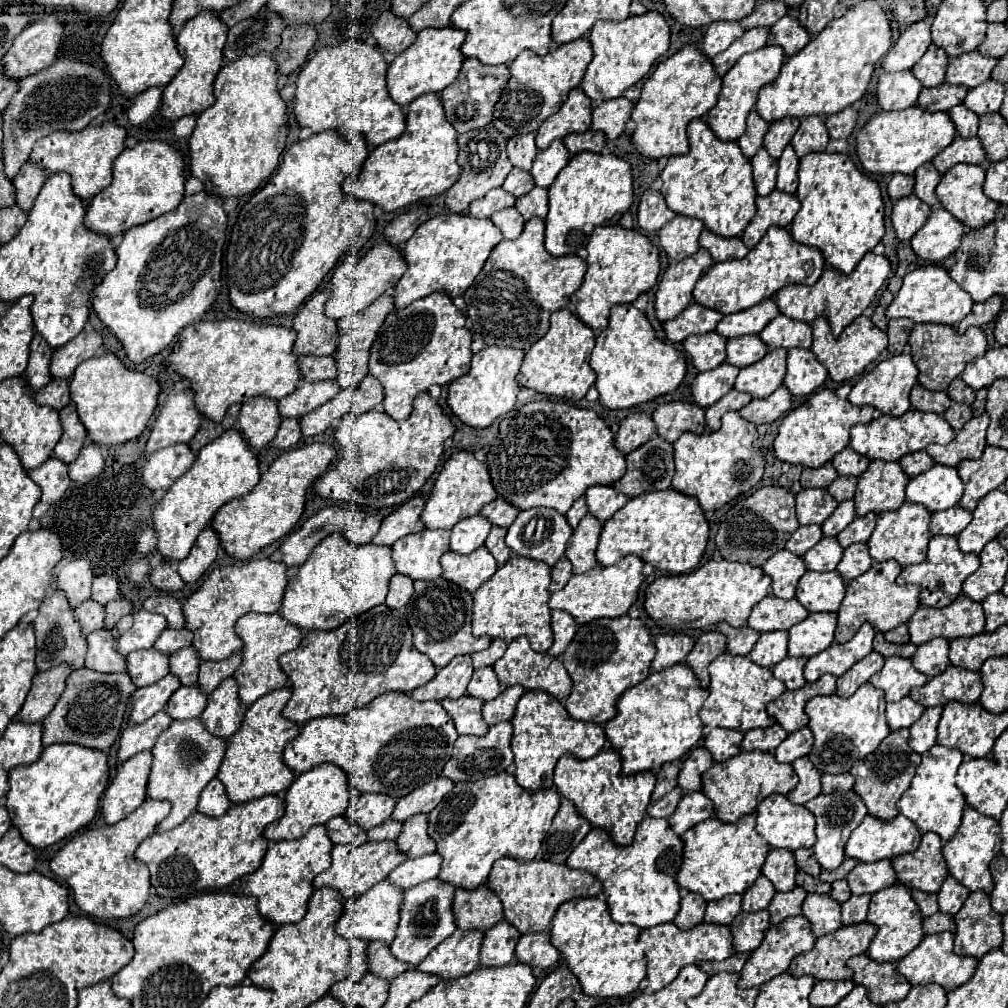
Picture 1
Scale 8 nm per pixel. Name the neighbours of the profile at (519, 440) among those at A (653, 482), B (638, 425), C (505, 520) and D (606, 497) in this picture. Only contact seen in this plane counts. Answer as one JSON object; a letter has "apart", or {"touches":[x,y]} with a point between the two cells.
{"A":{"touches":[624,471]},"B":{"touches":[616,446]},"C":{"touches":[509,502]},"D":{"touches":[596,484]}}

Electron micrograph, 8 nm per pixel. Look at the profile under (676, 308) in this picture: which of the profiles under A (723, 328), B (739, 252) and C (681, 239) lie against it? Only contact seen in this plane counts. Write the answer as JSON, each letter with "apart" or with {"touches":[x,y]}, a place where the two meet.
{"A":"apart","B":{"touches":[707,252]},"C":{"touches":[685,258]}}

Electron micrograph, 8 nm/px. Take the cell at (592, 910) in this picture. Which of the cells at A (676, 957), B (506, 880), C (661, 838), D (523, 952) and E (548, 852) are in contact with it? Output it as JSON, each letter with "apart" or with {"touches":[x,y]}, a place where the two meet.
{"A":{"touches":[642,953]},"B":{"touches":[571,900]},"C":{"touches":[618,922]},"D":{"touches":[554,946]},"E":"apart"}

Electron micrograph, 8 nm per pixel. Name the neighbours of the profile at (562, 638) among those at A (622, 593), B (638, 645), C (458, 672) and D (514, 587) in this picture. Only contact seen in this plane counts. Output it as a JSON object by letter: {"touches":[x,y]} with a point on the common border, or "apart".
{"A":{"touches":[568,613]},"B":{"touches":[569,642]},"C":"apart","D":{"touches":[551,630]}}

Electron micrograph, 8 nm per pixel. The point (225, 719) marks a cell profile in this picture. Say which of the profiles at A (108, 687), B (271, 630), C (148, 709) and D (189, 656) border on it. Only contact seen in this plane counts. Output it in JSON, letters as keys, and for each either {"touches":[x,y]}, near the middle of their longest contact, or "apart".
{"A":"apart","B":{"touches":[237,692]},"C":"apart","D":"apart"}

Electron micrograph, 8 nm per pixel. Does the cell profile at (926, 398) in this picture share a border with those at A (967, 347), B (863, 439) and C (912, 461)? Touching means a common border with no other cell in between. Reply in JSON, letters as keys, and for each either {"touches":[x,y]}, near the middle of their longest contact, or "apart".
{"A":{"touches":[928,388]},"B":{"touches":[926,411]},"C":"apart"}

